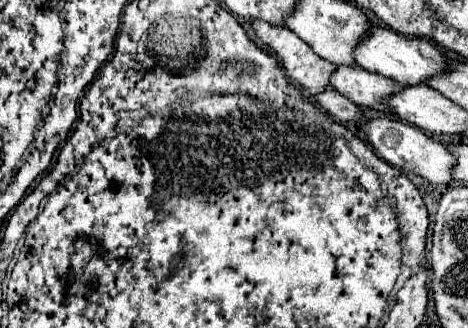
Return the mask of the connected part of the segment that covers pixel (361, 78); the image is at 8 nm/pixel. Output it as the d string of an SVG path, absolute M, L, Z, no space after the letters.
M339 66L337 72L331 76L331 86L353 100L359 106L371 108L381 114L391 114L391 108L385 104L389 96L399 92L399 84L385 76L377 76L363 68L343 68Z

